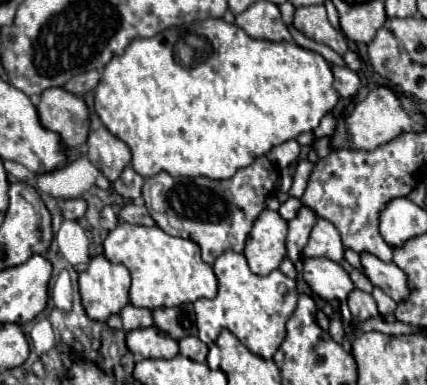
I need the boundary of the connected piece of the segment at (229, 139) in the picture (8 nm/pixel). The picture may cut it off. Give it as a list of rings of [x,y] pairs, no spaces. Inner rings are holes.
[[[223,19],[197,21],[197,23],[193,23],[193,29],[191,31],[203,39],[205,45],[201,49],[201,55],[197,55],[197,57],[205,57],[205,59],[201,59],[201,61],[181,61],[177,57],[177,41],[179,41],[179,35],[175,33],[175,29],[167,29],[165,33],[155,35],[155,37],[149,37],[149,39],[133,39],[129,43],[129,47],[125,49],[123,55],[113,57],[105,65],[103,75],[101,75],[101,81],[99,81],[97,89],[95,89],[95,111],[97,111],[97,115],[101,117],[103,125],[115,137],[119,137],[121,141],[125,141],[129,145],[131,155],[133,155],[131,165],[143,177],[153,177],[155,173],[167,171],[173,177],[199,177],[199,175],[205,175],[209,179],[229,179],[229,177],[233,177],[237,173],[237,169],[251,165],[257,157],[265,155],[269,149],[285,143],[287,139],[293,139],[293,137],[301,135],[303,131],[313,131],[319,125],[321,117],[327,111],[331,111],[337,105],[337,101],[339,101],[339,95],[333,89],[333,73],[331,73],[331,67],[315,51],[307,51],[307,49],[299,47],[297,43],[287,43],[287,41],[273,43],[273,41],[257,41],[257,39],[251,39],[243,29],[239,29],[237,25],[225,23]]]

